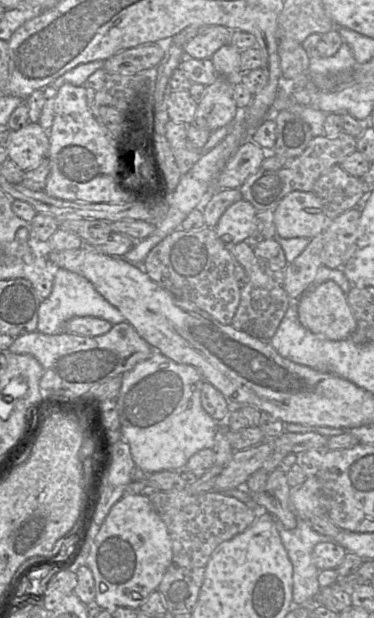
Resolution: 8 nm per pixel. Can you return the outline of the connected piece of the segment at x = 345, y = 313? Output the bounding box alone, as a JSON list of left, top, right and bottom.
[297,280,357,341]

